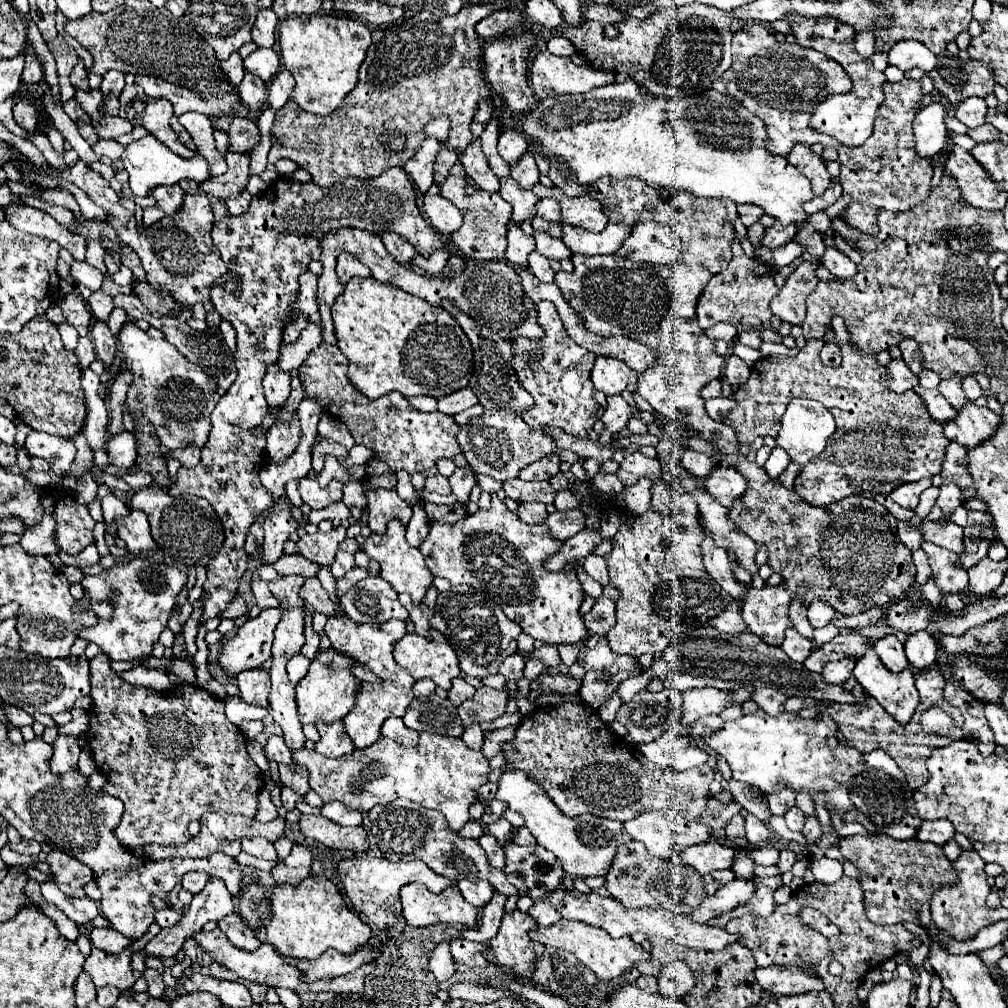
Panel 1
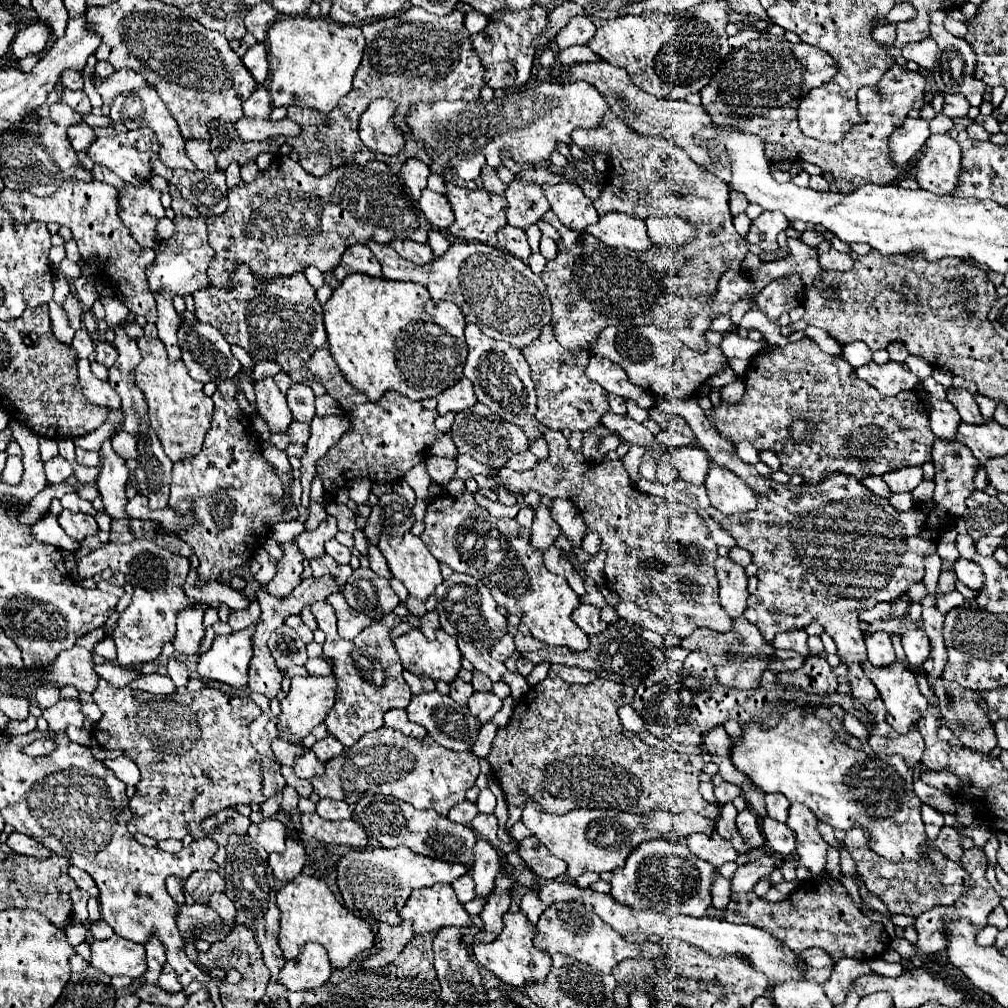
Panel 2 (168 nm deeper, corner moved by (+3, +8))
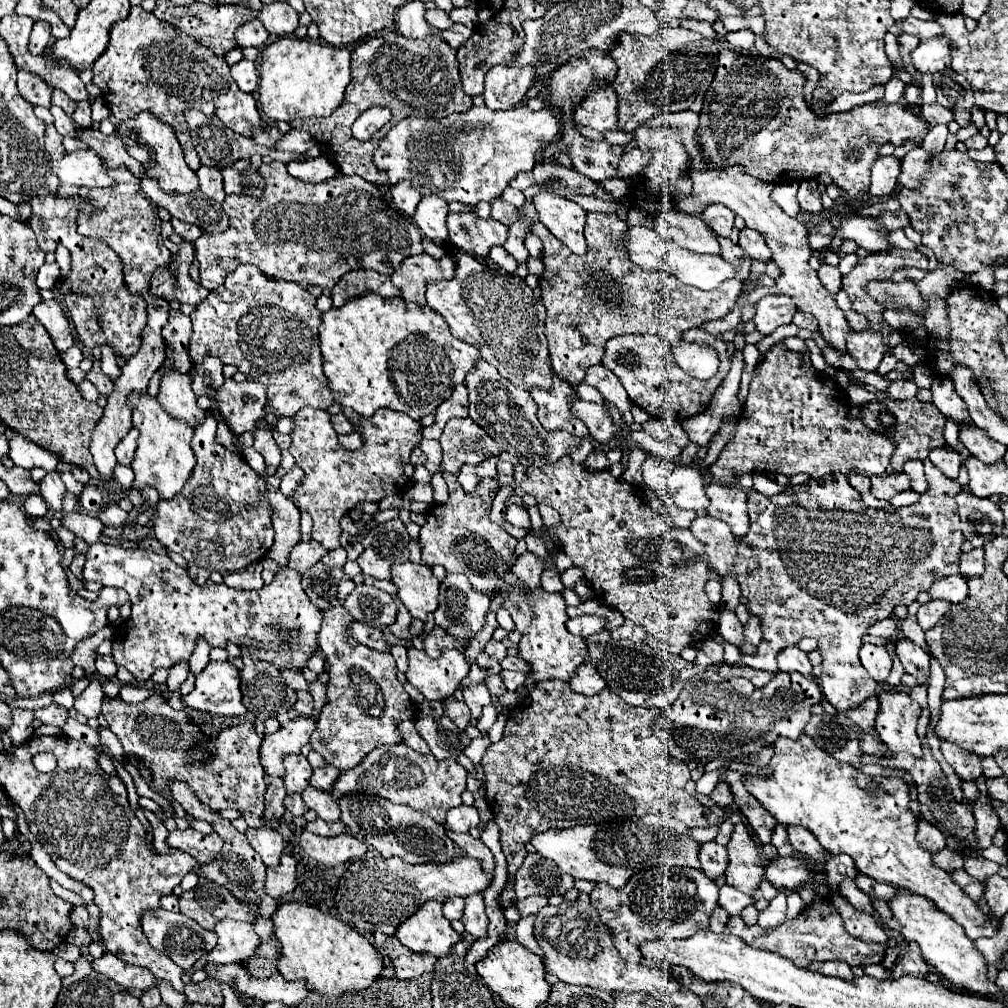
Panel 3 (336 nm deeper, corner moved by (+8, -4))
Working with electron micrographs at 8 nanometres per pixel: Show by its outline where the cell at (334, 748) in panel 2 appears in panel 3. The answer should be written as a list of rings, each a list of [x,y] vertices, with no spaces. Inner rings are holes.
[[[326,765],[326,767],[322,767],[322,769],[314,769],[314,775],[312,775],[312,779],[310,779],[310,785],[312,785],[314,789],[332,793],[334,783],[336,783],[338,777],[340,777],[340,769],[334,769],[332,765]]]

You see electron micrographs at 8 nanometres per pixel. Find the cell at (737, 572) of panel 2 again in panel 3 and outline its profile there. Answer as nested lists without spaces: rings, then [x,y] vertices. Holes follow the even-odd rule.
[[[722,607],[720,611],[720,623],[718,623],[718,631],[722,633],[724,641],[740,647],[742,645],[742,625],[736,617],[736,613],[728,611],[726,607]]]

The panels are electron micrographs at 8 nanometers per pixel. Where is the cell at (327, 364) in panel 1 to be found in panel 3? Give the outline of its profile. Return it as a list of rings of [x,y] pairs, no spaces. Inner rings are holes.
[[[342,407],[342,412],[354,425],[362,427],[364,447],[358,451],[348,451],[338,443],[338,435],[330,425],[326,410],[298,411],[290,433],[290,453],[304,471],[304,479],[292,495],[292,503],[300,511],[310,513],[314,523],[312,539],[326,549],[340,547],[340,519],[360,501],[380,503],[386,495],[400,495],[404,491],[408,481],[406,475],[410,475],[412,467],[410,453],[416,445],[416,429],[422,429],[412,417],[390,409],[378,409],[370,418],[360,417],[351,408]]]

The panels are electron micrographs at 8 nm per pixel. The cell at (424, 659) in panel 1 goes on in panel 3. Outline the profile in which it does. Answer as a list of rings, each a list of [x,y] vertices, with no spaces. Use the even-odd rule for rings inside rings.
[[[408,649],[408,661],[408,683],[420,689],[426,699],[436,701],[450,697],[470,671],[470,663],[466,661],[464,653],[456,649],[446,649],[440,659],[432,659],[418,649]]]

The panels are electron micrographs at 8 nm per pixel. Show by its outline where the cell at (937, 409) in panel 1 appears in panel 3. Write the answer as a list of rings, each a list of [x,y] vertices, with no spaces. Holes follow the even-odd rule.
[[[948,445],[942,449],[934,449],[928,459],[950,479],[958,479],[960,471],[960,453],[958,451],[948,451]]]

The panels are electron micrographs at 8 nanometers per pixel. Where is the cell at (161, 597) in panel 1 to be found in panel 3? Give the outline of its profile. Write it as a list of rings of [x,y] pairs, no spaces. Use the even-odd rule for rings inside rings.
[[[63,481],[60,483],[60,487],[62,487],[62,493],[60,493],[60,501],[58,501],[58,503],[48,503],[46,499],[44,500],[50,508],[58,511],[58,513],[62,513],[62,519],[60,519],[60,521],[62,521],[62,527],[64,527],[64,529],[72,531],[76,537],[80,537],[80,539],[84,539],[84,541],[88,543],[86,563],[84,563],[84,573],[82,573],[82,575],[84,575],[84,579],[86,579],[86,581],[98,581],[98,583],[102,583],[102,585],[110,585],[110,587],[120,587],[120,589],[124,589],[124,591],[130,595],[130,603],[132,603],[132,617],[128,617],[128,619],[126,619],[126,627],[114,635],[114,639],[112,639],[112,655],[114,655],[116,665],[126,667],[126,669],[134,675],[134,679],[136,679],[136,681],[148,681],[148,679],[152,677],[152,673],[154,673],[156,669],[160,669],[160,667],[170,669],[170,667],[178,665],[180,661],[190,661],[190,655],[192,655],[194,645],[196,645],[196,641],[198,641],[198,639],[206,639],[210,647],[222,647],[222,649],[226,649],[226,645],[228,645],[228,643],[234,643],[234,645],[240,645],[240,647],[250,649],[250,655],[252,655],[252,661],[254,661],[254,663],[256,663],[256,661],[268,661],[268,663],[276,665],[278,669],[294,669],[294,671],[300,671],[300,673],[302,673],[302,669],[306,667],[308,659],[310,659],[312,655],[316,655],[316,651],[318,651],[318,633],[320,633],[320,625],[322,625],[322,615],[320,615],[318,607],[316,607],[316,605],[312,605],[312,603],[310,603],[310,599],[308,599],[308,595],[304,593],[304,589],[302,589],[302,585],[300,585],[302,575],[300,575],[298,571],[282,569],[282,571],[278,571],[278,573],[276,573],[276,577],[274,577],[274,581],[272,581],[270,585],[266,585],[266,587],[262,587],[262,589],[258,589],[258,591],[232,589],[232,587],[228,587],[226,583],[214,583],[214,581],[206,581],[206,585],[204,585],[204,587],[200,587],[200,585],[196,585],[196,583],[188,577],[186,569],[178,567],[178,565],[176,565],[168,555],[158,555],[158,553],[144,551],[144,549],[124,549],[124,547],[120,547],[120,545],[108,545],[108,543],[102,543],[102,541],[100,541],[100,533],[104,528],[104,525],[102,525],[101,521],[96,519],[94,515],[90,517],[90,515],[80,515],[80,513],[76,513],[76,511],[72,511],[72,513],[64,511],[64,509],[62,509],[62,499],[64,498],[67,489]]]

